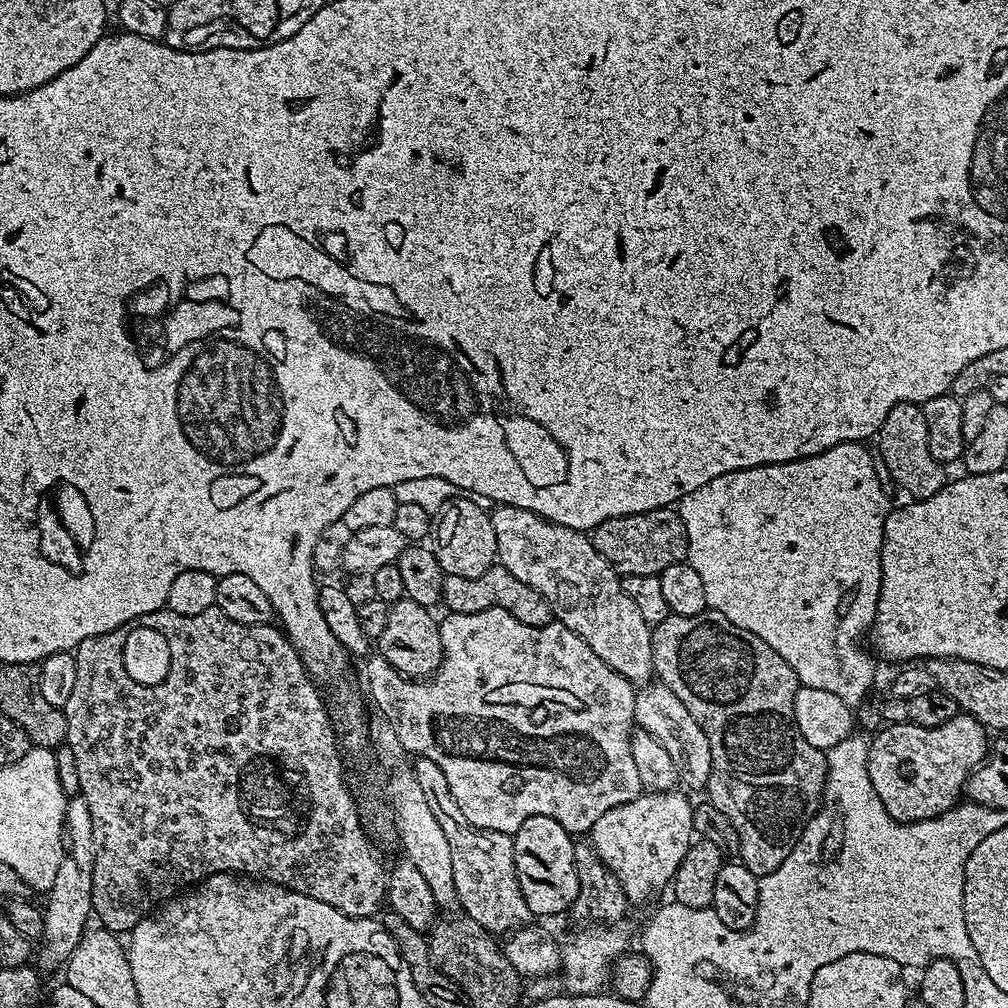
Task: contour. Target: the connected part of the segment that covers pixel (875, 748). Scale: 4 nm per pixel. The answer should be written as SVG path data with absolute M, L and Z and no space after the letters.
M958 714L943 726L933 728L907 723L889 724L881 729L876 737L871 737L868 745L870 782L874 782L874 790L878 790L882 806L886 806L886 814L903 824L929 820L955 808L965 791L968 777L978 764L983 764L990 751L989 729L967 714Z

